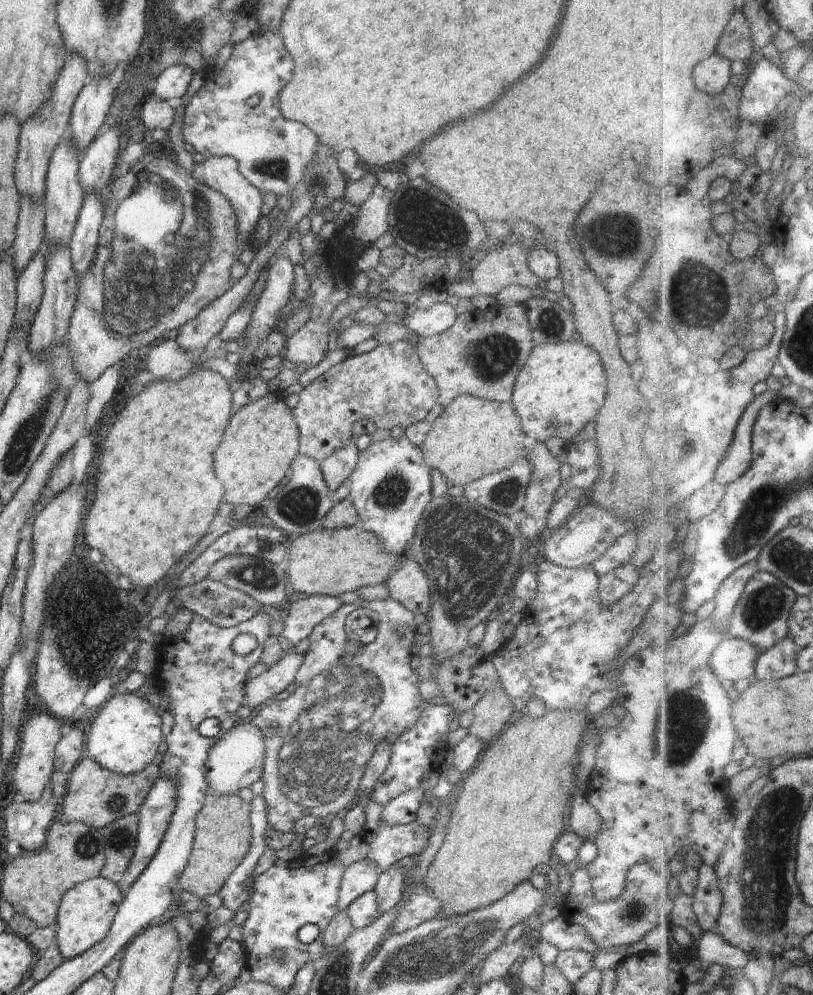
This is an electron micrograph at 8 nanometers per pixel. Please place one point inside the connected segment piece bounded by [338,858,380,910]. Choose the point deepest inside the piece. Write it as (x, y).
(361, 877)

